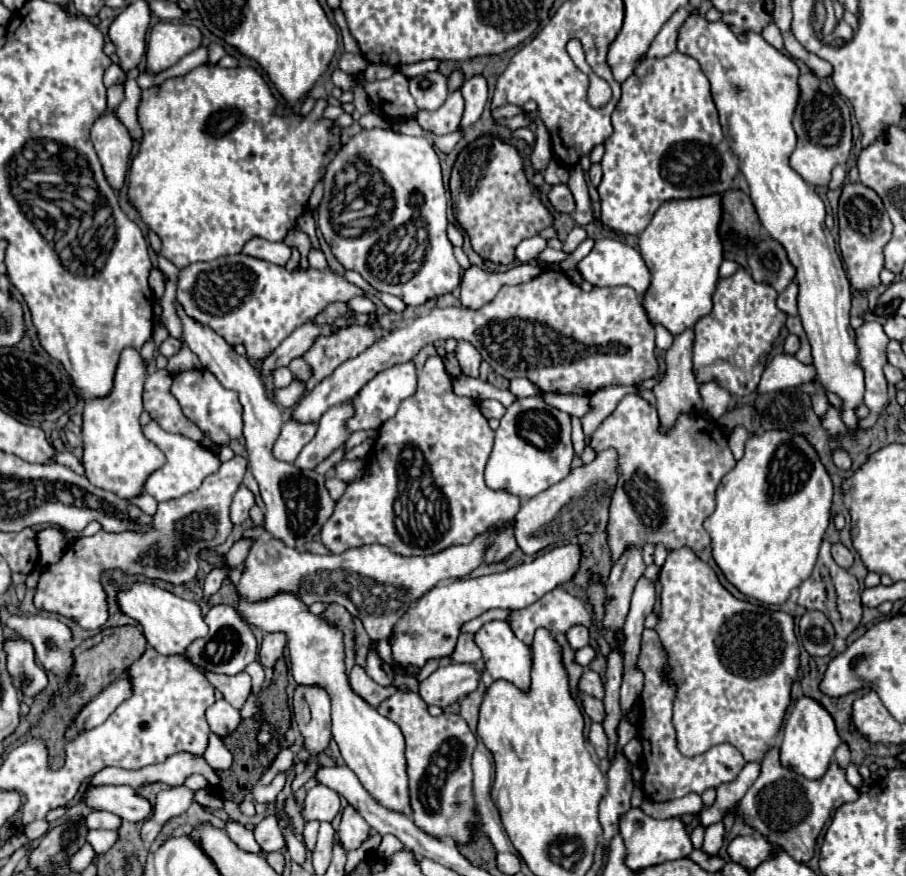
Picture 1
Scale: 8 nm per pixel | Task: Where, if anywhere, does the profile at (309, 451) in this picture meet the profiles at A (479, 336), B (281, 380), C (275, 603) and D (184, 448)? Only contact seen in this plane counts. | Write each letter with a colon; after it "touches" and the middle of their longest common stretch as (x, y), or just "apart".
A: touches (332, 406)
B: apart
C: apart
D: apart

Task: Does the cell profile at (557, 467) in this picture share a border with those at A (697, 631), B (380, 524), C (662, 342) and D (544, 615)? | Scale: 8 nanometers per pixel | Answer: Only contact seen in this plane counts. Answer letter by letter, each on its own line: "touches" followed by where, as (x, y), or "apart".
A: apart
B: touches (484, 474)
C: apart
D: apart

